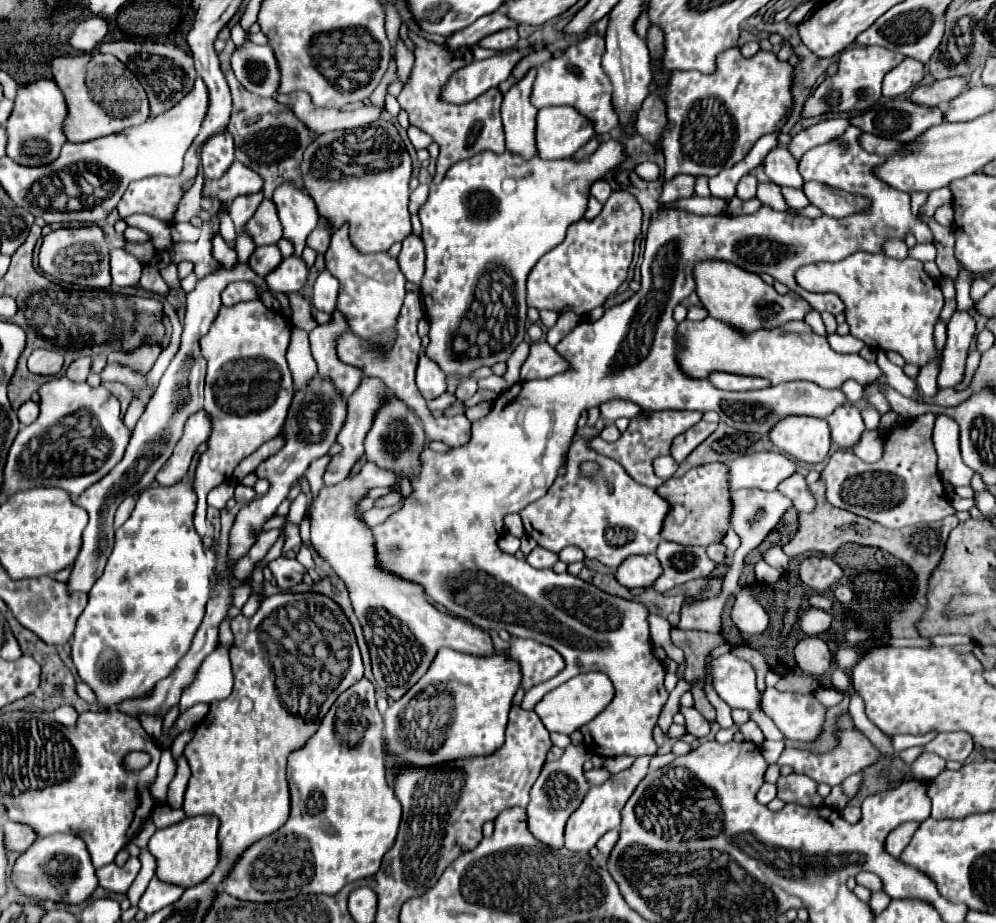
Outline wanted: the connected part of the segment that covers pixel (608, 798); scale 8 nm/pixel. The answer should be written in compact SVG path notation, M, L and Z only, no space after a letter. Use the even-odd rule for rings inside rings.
M637 757L629 769L611 775L601 785L593 785L589 793L585 795L585 799L581 801L579 809L567 821L565 847L571 851L589 851L591 847L595 847L601 835L605 835L609 829L615 829L621 823L621 809L625 807L627 799L631 797L635 787L641 783L641 779L647 775L647 769L649 769L649 757Z

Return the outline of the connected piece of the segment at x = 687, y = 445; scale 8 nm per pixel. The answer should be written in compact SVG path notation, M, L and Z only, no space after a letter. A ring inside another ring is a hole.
M699 421L697 425L693 425L691 429L687 429L685 433L681 433L673 445L671 445L671 457L681 463L701 441L705 441L705 437L709 437L709 433L713 433L717 429L717 423L707 423L707 421Z

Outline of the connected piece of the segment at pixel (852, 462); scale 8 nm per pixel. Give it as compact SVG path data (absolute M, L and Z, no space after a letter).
M923 413L909 423L897 425L885 441L883 459L877 463L863 463L851 451L835 451L821 473L827 503L889 529L941 521L947 515L955 515L937 471L937 455L931 443L933 421L935 413Z

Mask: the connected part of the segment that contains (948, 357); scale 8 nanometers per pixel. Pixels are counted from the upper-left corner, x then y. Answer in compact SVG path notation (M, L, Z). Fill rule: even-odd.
M967 311L953 313L947 323L947 343L941 359L941 373L937 377L939 389L947 389L959 385L965 377L965 359L969 351L969 343L975 335L975 321Z

